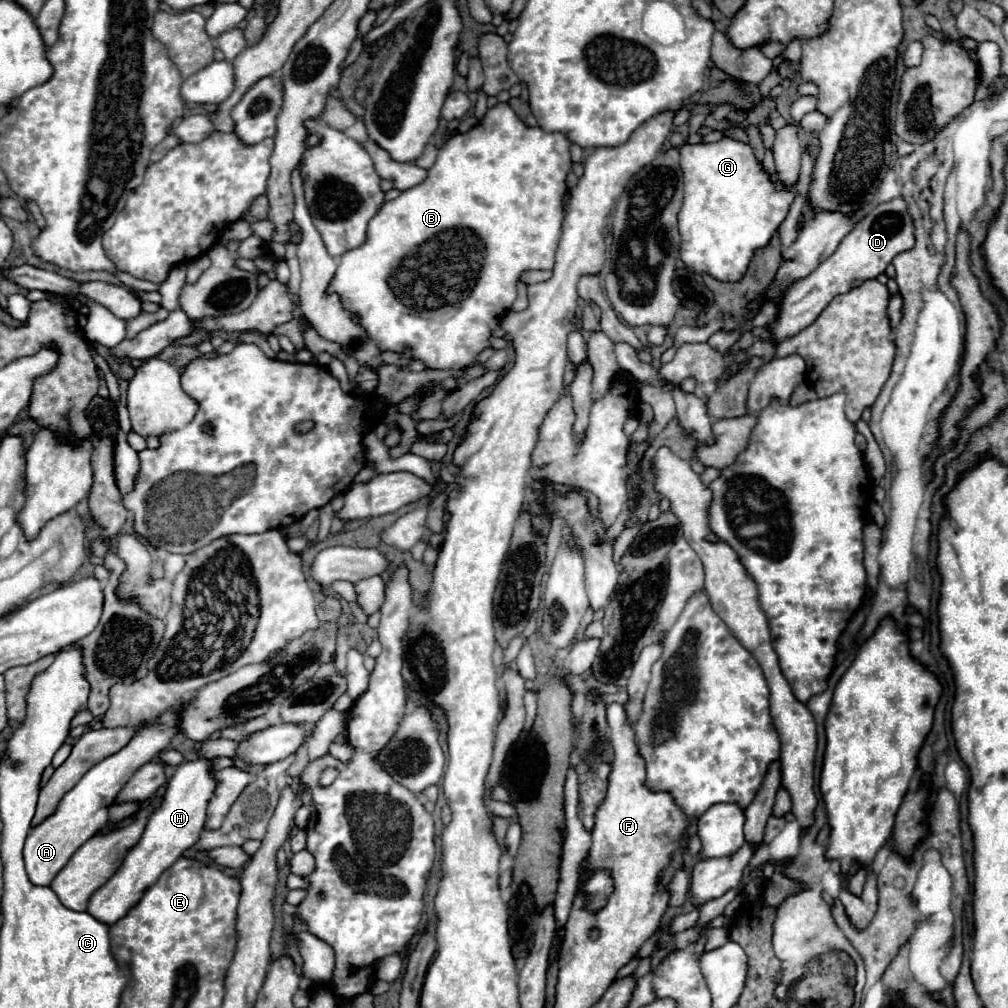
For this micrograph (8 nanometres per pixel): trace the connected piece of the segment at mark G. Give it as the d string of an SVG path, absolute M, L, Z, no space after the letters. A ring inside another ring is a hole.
M731 138L695 146L683 144L679 150L681 150L681 168L685 184L685 198L679 212L681 260L691 272L709 274L723 282L737 282L743 278L753 252L757 248L763 248L777 232L779 224L785 220L789 206L797 196L797 186L785 190L781 184L773 184L769 180L769 174L755 160L751 146Z

